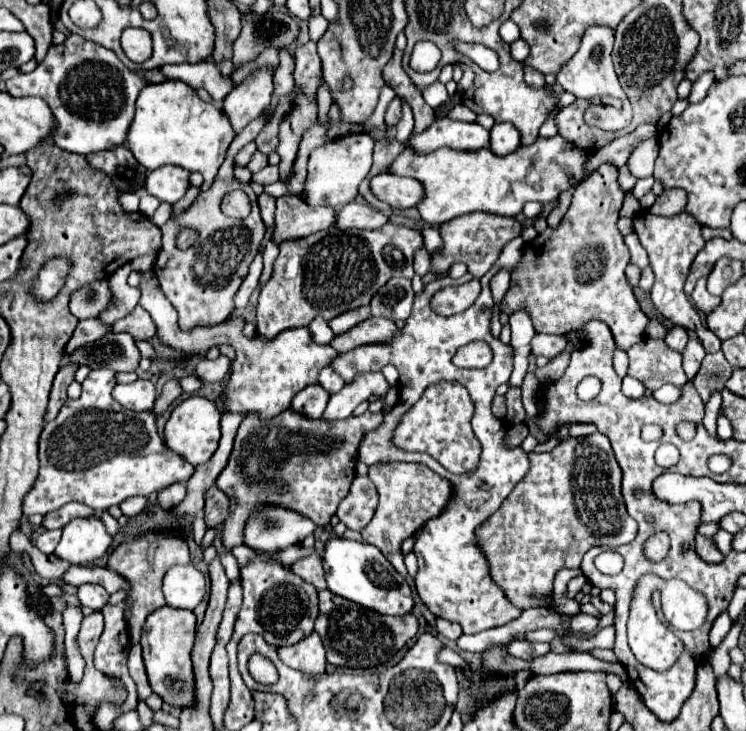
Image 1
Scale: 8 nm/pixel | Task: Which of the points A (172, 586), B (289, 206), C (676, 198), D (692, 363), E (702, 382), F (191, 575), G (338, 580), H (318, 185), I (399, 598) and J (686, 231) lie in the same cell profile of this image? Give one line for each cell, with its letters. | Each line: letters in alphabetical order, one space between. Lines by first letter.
A F
B
C
D
E
G I
H
J

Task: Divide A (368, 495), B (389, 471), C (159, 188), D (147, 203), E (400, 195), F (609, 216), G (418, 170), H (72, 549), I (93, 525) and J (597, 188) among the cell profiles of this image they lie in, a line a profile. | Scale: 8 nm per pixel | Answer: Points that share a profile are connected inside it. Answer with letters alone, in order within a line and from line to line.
A
B
C
D
E
F J
G
H I

